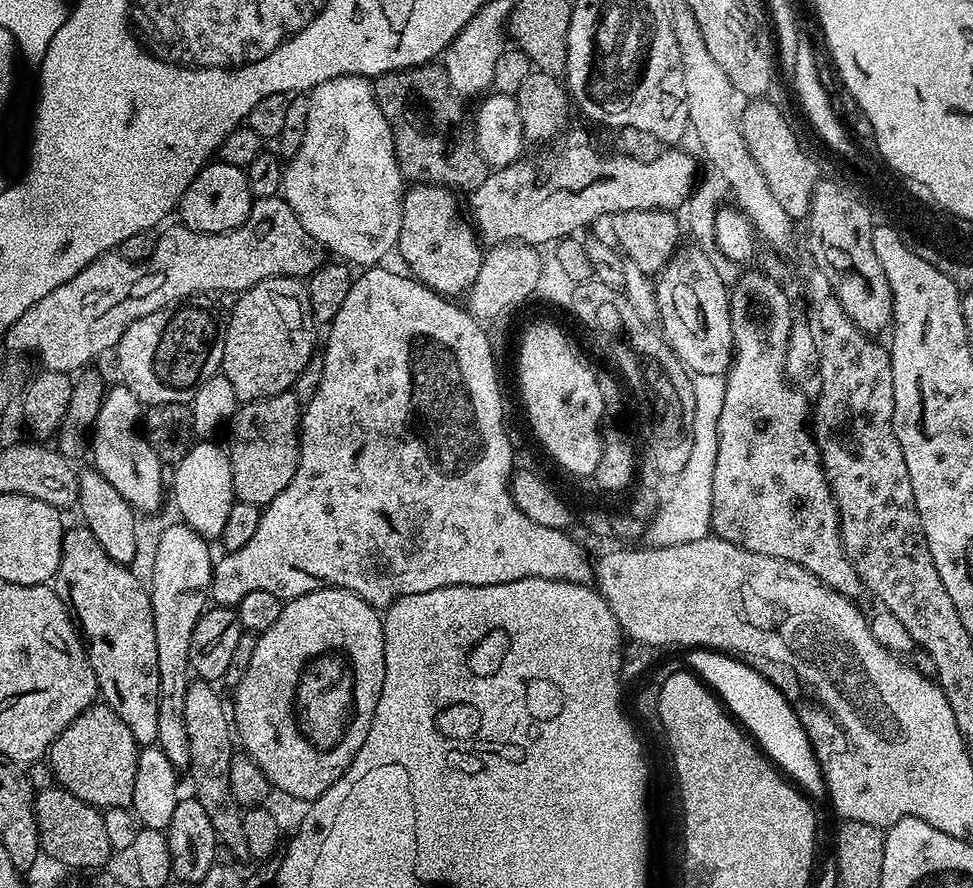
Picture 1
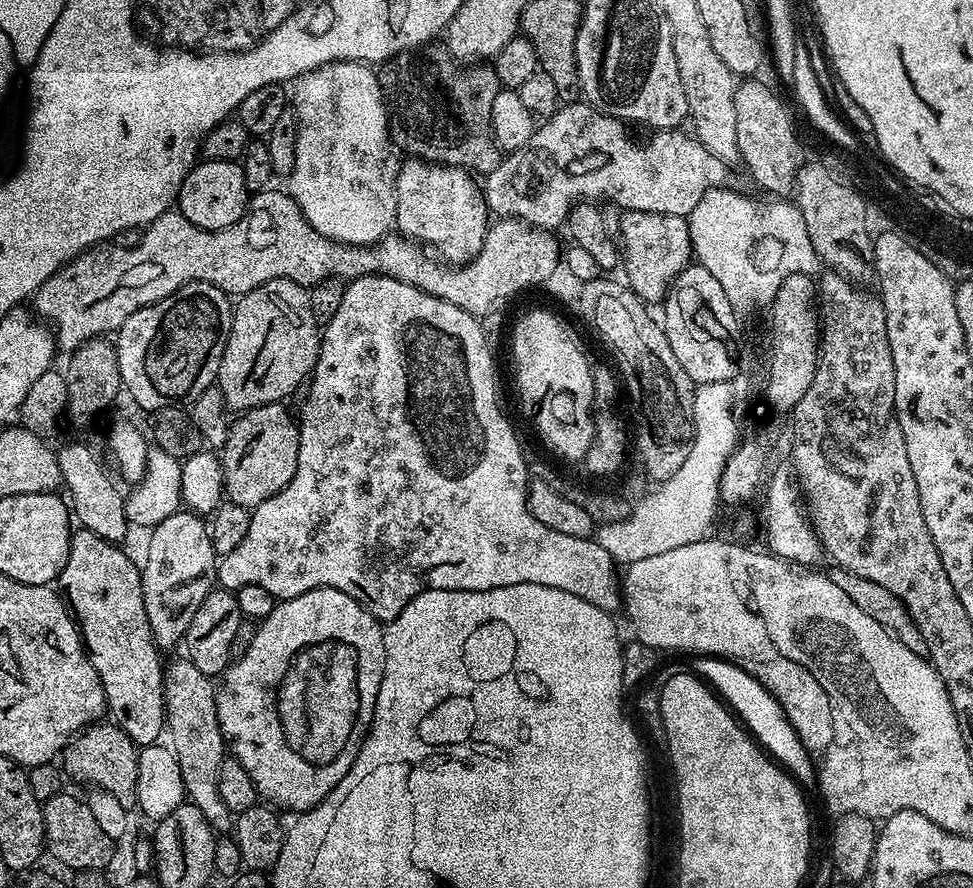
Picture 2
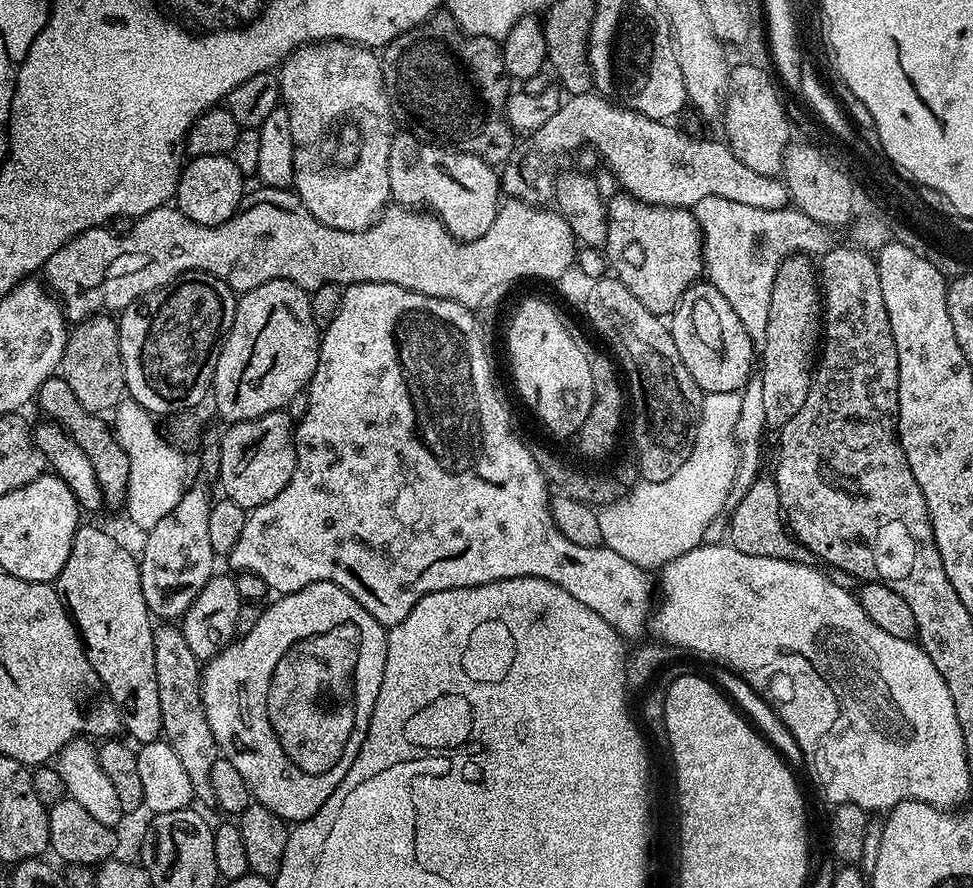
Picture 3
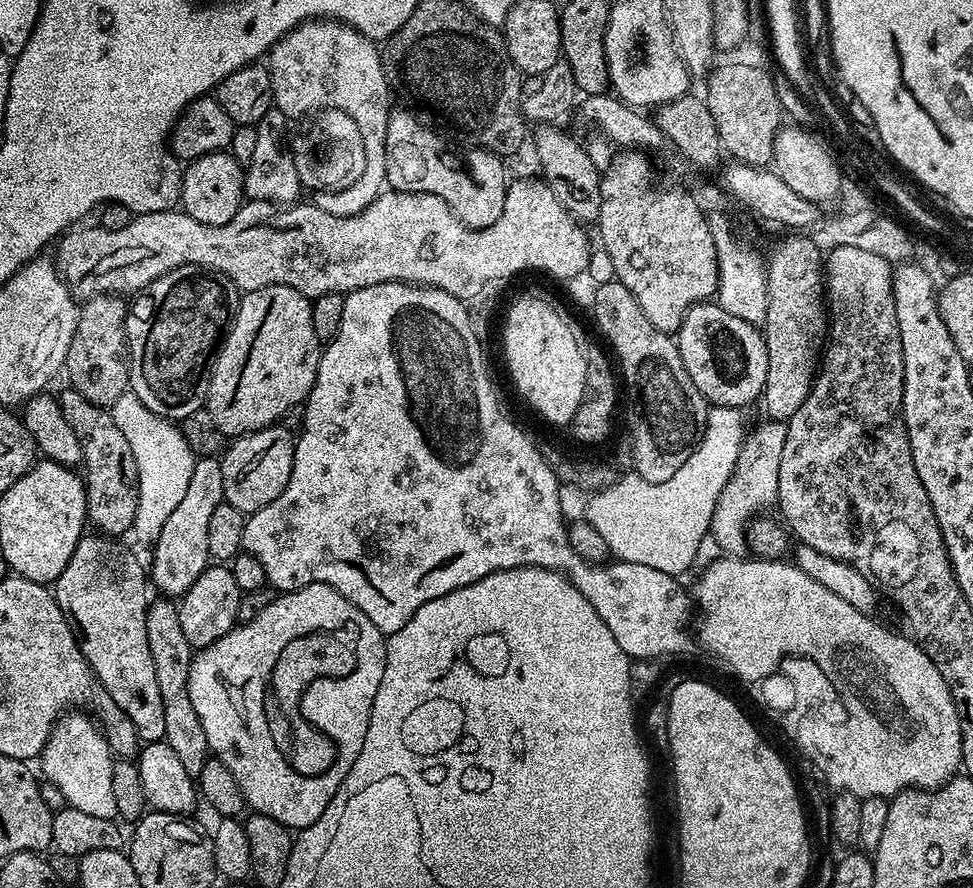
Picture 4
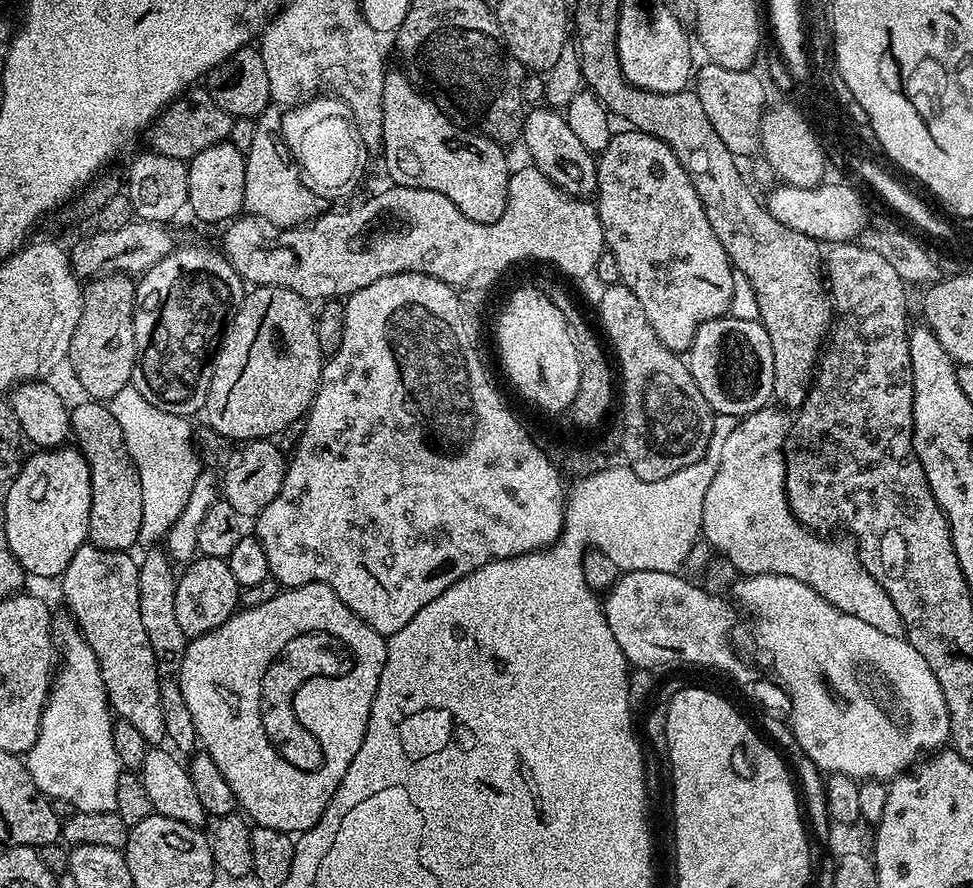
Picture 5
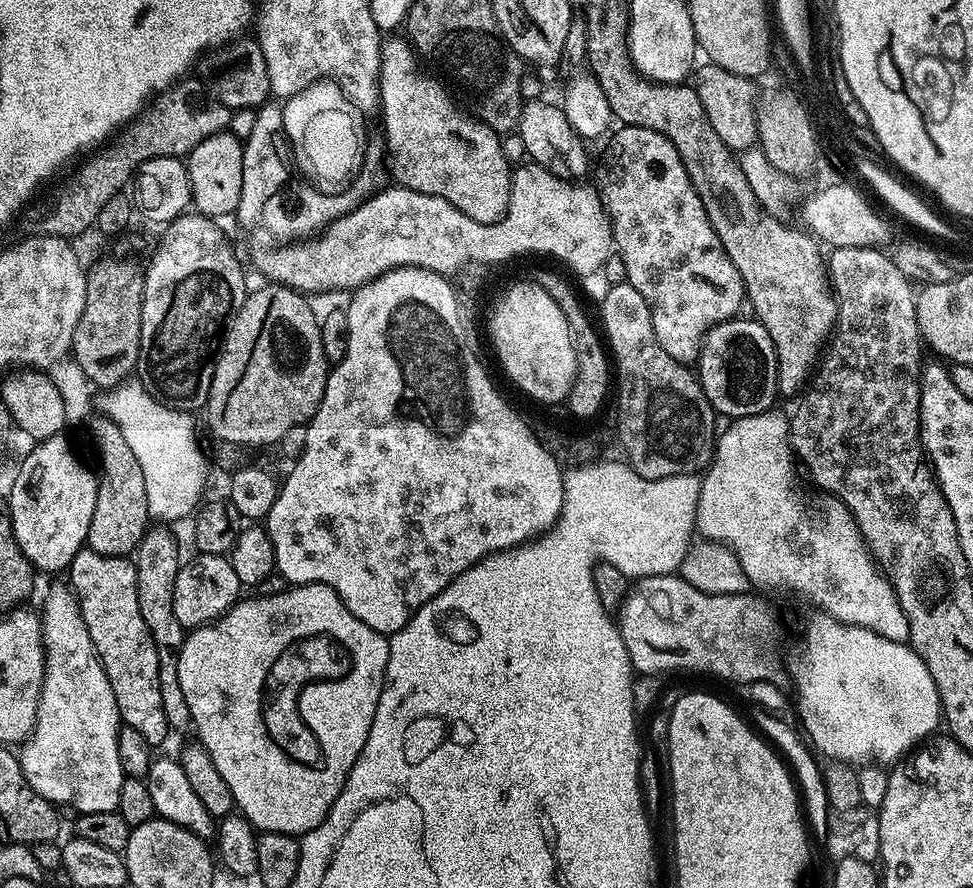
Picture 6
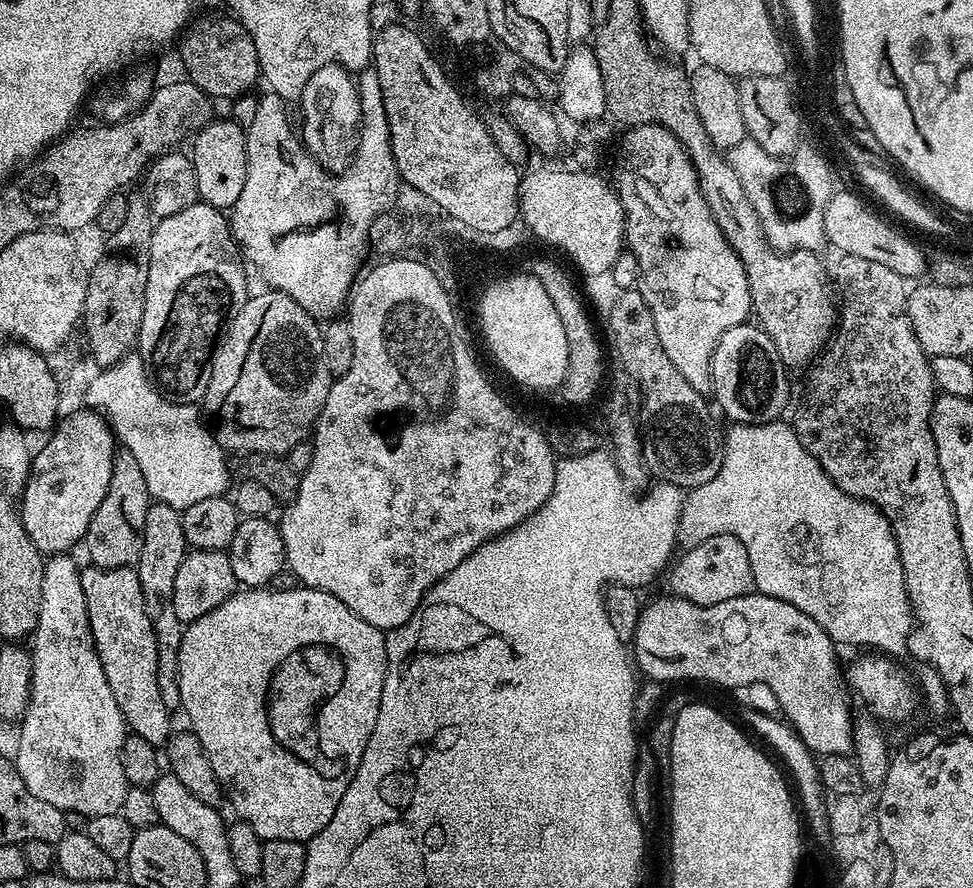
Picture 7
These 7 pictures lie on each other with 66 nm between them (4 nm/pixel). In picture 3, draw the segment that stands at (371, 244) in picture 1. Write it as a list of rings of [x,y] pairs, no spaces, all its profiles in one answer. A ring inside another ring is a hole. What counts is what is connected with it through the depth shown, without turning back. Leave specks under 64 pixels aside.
[[[325,40],[305,44],[296,49],[278,69],[280,98],[282,107],[290,118],[292,143],[303,150],[316,144],[339,120],[351,122],[360,132],[359,156],[351,166],[327,168],[324,164],[301,163],[294,172],[294,191],[300,200],[326,226],[334,230],[361,232],[380,219],[381,212],[389,207],[392,200],[390,190],[390,146],[394,135],[394,117],[390,102],[386,98],[386,86],[382,82],[382,66],[379,55],[373,49],[361,48],[359,44],[349,44],[347,40]]]

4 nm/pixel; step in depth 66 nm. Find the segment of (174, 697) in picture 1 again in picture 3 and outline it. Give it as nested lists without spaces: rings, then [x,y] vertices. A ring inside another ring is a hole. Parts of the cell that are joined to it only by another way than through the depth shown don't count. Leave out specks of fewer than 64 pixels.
[[[191,483],[178,506],[170,510],[157,526],[148,530],[146,548],[138,563],[143,597],[146,598],[149,613],[155,619],[164,622],[181,619],[199,590],[215,573],[216,555],[210,544],[210,534],[207,533],[213,503],[214,496],[211,496],[206,483]]]

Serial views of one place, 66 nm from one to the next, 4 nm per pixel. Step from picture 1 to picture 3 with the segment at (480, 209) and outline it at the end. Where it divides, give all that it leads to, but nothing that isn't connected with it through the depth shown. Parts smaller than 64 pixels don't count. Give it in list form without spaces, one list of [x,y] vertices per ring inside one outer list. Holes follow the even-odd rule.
[[[595,91],[577,96],[568,96],[565,104],[557,107],[546,118],[543,126],[538,126],[530,136],[517,143],[508,163],[503,165],[500,186],[505,197],[522,200],[525,204],[544,206],[553,199],[558,183],[556,163],[572,156],[575,152],[593,152],[604,159],[603,167],[616,177],[616,183],[627,195],[647,204],[657,204],[667,208],[695,209],[702,198],[730,198],[730,202],[743,202],[758,210],[778,210],[790,204],[788,188],[783,179],[757,174],[749,170],[743,162],[738,162],[728,149],[727,143],[716,140],[695,140],[675,128],[675,123],[646,118],[634,110],[623,107]]]

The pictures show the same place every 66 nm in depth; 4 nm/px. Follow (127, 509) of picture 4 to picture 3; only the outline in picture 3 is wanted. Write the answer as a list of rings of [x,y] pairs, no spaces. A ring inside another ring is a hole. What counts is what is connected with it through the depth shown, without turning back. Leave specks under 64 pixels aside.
[[[59,374],[42,382],[38,393],[38,404],[39,400],[41,410],[48,415],[45,417],[53,424],[61,424],[70,434],[70,438],[74,438],[74,442],[78,442],[78,446],[82,446],[86,458],[90,458],[90,466],[94,466],[94,474],[98,474],[98,486],[102,486],[105,505],[123,505],[128,499],[130,458],[116,440],[116,433],[110,427],[109,421],[107,424],[104,421],[107,419],[103,415],[86,410],[82,406],[82,402],[78,402],[74,390],[70,390],[64,377]]]

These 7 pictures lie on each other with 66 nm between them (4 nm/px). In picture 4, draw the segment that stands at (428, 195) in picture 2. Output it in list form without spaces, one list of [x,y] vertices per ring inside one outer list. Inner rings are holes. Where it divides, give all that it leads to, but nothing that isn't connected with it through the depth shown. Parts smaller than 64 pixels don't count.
[[[393,111],[388,118],[386,126],[386,184],[389,189],[398,192],[425,192],[426,194],[434,194],[438,198],[442,198],[442,202],[446,202],[446,206],[450,206],[452,213],[467,226],[467,228],[488,228],[494,222],[498,222],[498,218],[502,218],[502,206],[506,202],[506,194],[508,193],[509,181],[504,180],[504,164],[505,161],[497,156],[494,152],[487,152],[484,148],[475,146],[467,146],[468,148],[451,148],[438,133],[432,128],[427,128],[418,117],[417,113],[412,112],[396,112]]]

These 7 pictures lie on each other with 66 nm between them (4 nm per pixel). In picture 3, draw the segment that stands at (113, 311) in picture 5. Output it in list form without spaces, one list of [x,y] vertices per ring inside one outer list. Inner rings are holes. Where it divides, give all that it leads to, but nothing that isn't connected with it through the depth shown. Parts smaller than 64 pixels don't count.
[[[100,314],[73,327],[58,372],[86,410],[97,414],[108,414],[115,410],[126,396],[119,323],[111,315]]]

